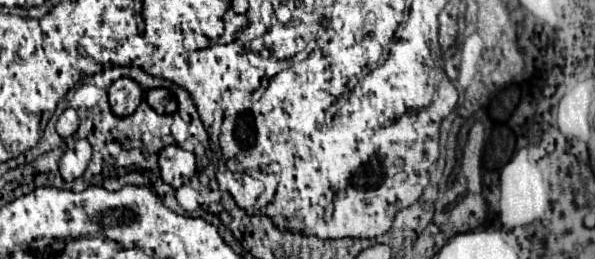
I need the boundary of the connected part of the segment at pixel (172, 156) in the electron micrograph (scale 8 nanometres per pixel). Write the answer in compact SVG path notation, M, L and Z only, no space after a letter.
M166 145L158 153L162 181L174 189L182 187L196 173L196 157L178 145Z

